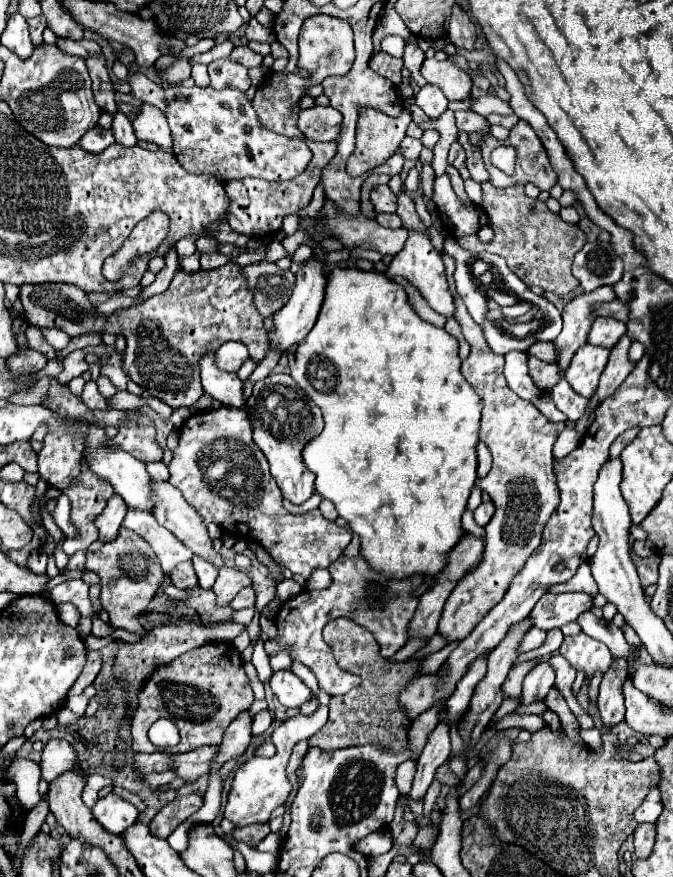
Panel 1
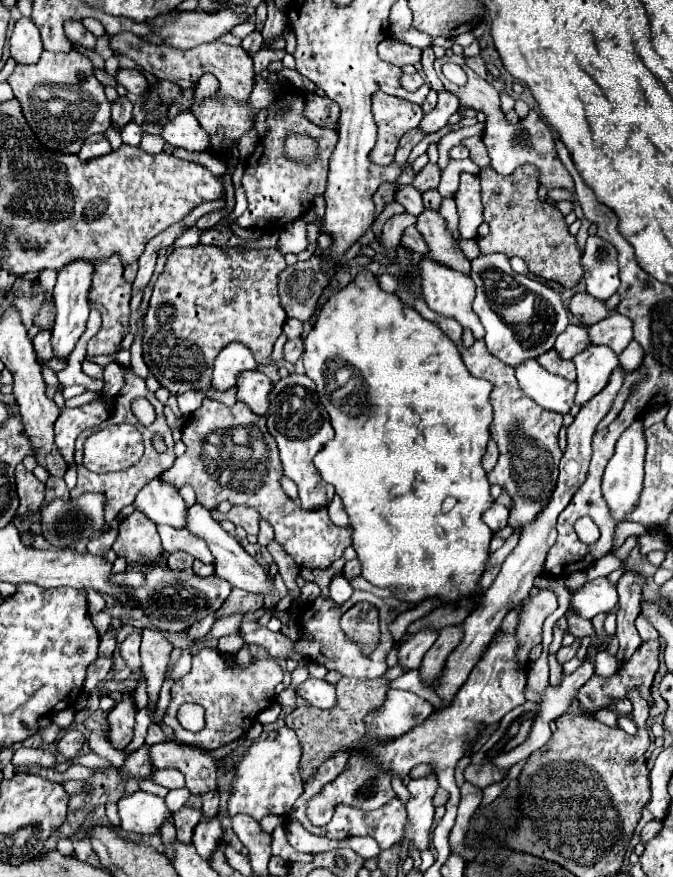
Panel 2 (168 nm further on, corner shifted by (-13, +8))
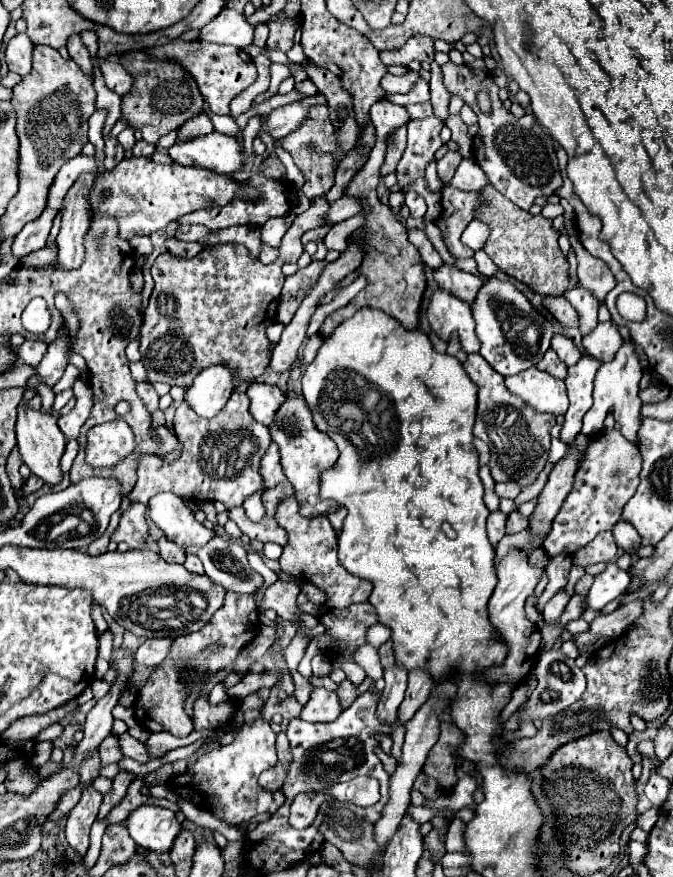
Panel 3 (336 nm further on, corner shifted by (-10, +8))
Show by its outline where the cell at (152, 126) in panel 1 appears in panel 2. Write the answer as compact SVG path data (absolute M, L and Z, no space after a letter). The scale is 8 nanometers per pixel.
M178 114L172 122L162 126L162 138L174 146L174 148L184 148L188 152L204 152L208 150L210 136L208 132L198 124L198 120L190 114Z

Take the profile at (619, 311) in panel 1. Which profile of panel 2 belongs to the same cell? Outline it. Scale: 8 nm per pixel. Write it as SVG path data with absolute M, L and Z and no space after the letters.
M586 292L582 294L574 294L570 298L570 304L568 304L568 310L572 312L572 316L576 316L584 326L592 326L596 322L600 322L602 318L606 318L610 312L606 310L604 302L588 296Z

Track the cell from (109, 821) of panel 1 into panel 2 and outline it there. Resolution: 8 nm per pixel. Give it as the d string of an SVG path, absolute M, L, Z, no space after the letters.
M134 792L128 798L118 800L120 810L120 828L136 834L158 834L166 820L172 818L172 812L166 808L164 798L158 798L148 792Z

